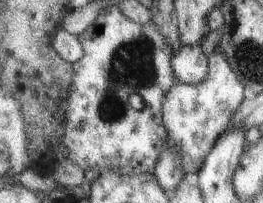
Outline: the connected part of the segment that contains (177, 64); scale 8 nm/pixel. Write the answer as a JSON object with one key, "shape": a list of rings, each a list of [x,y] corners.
{"shape":[[[199,44],[182,45],[179,50],[175,50],[172,66],[181,83],[199,84],[209,74],[208,57]]]}

